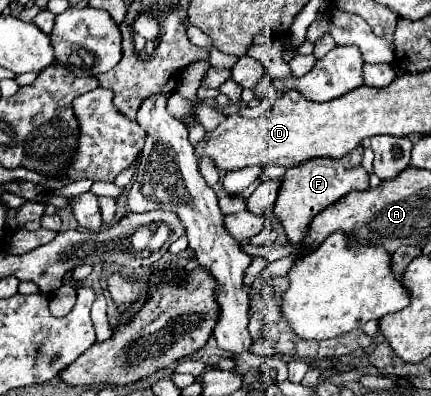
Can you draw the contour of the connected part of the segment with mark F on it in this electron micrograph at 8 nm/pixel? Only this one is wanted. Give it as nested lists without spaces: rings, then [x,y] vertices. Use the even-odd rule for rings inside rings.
[[[360,145],[356,147],[356,151],[350,151],[350,155],[344,155],[344,159],[310,159],[286,171],[280,195],[274,206],[274,215],[284,225],[288,241],[292,245],[298,245],[308,235],[308,227],[312,219],[328,205],[334,205],[350,191],[364,191],[370,187],[368,173],[360,167],[362,151],[364,149]]]

